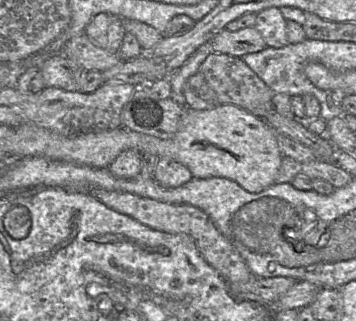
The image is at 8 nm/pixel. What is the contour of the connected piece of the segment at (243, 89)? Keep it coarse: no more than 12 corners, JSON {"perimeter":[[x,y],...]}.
{"perimeter":[[212,52],[198,72],[219,104],[262,120],[274,92],[240,57]]}

